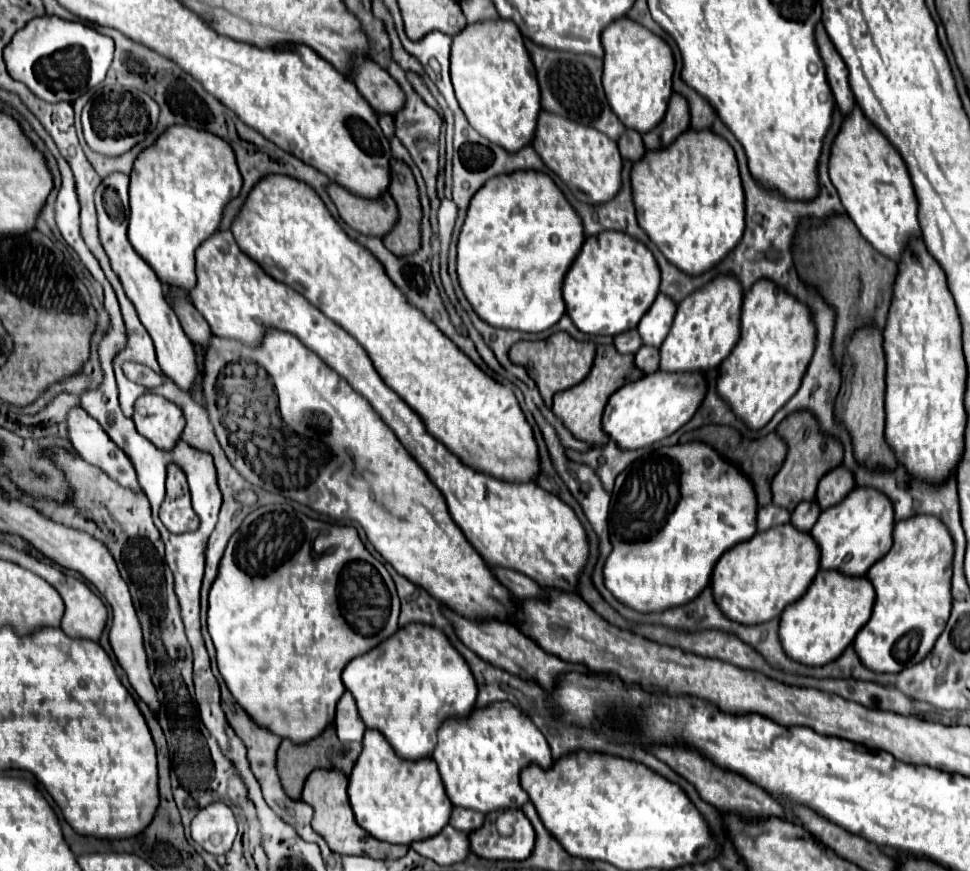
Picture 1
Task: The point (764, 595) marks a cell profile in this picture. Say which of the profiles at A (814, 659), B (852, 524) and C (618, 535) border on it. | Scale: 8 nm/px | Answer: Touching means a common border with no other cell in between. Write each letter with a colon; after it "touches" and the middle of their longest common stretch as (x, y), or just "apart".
A: touches (800, 597)
B: touches (818, 549)
C: touches (725, 552)

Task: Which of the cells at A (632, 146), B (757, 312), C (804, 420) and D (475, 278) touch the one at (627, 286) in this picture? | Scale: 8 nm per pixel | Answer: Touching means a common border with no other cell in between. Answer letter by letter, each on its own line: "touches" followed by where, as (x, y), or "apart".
A: apart
B: apart
C: apart
D: touches (564, 277)

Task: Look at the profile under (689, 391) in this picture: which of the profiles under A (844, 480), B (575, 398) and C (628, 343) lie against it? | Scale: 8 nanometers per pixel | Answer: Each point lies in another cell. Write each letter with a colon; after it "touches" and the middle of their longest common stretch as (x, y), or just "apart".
A: apart
B: touches (608, 401)
C: apart

